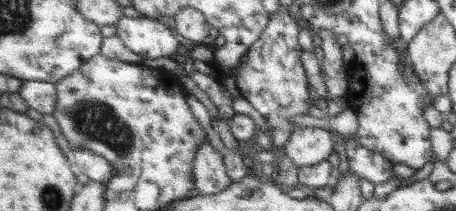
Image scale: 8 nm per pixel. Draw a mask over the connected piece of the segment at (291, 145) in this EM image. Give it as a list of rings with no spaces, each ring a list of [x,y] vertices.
[[[298,126],[292,130],[288,141],[280,147],[296,167],[314,165],[326,160],[332,151],[332,133],[318,127]]]

